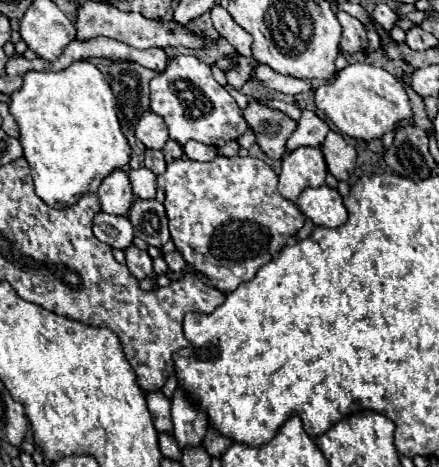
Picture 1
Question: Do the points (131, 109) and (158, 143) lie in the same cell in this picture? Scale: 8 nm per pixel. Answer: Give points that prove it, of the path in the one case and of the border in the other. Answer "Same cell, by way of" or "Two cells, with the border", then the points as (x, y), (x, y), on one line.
Two cells, with the border (147, 149), (135, 137), (135, 127), (138, 125), (140, 118), (149, 111)

